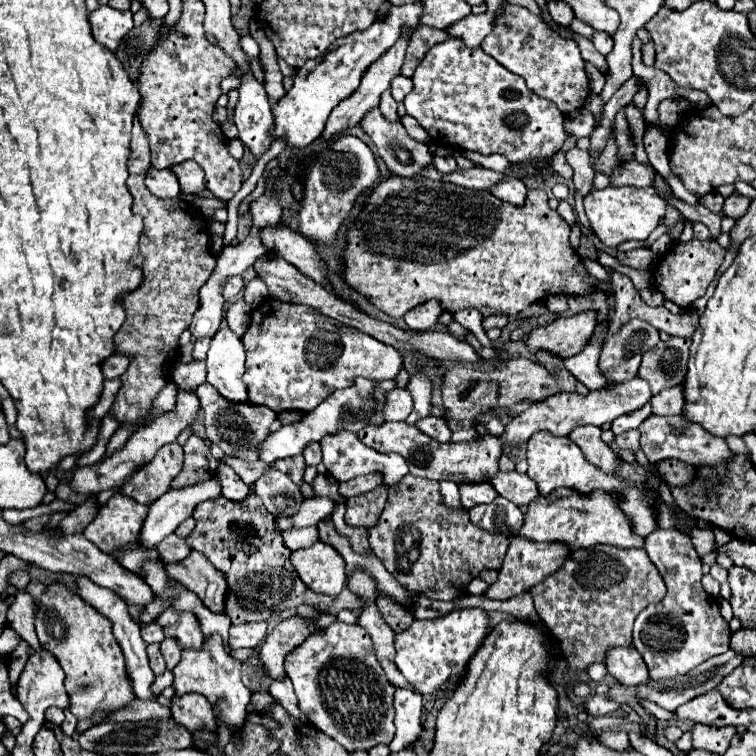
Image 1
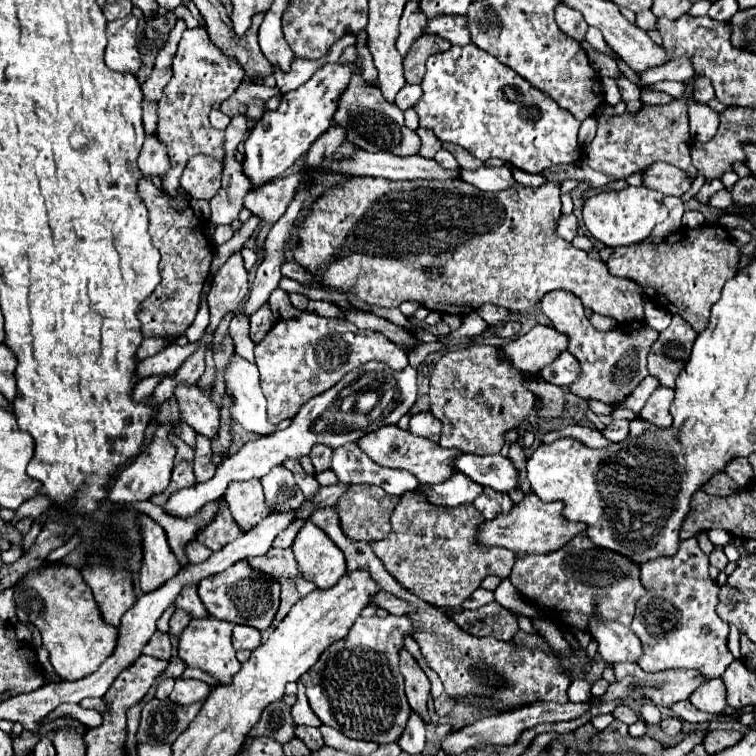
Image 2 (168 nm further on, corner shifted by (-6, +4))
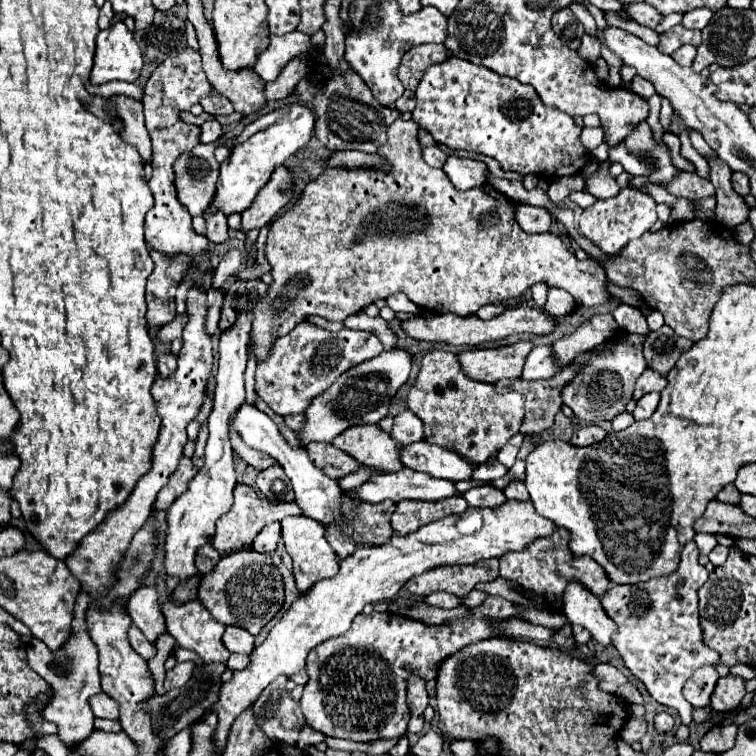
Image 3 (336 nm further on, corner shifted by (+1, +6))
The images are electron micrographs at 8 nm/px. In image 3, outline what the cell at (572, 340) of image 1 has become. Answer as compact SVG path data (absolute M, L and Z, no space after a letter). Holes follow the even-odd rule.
M518 342L502 348L476 348L458 356L462 372L476 382L494 384L502 378L518 378L524 358L532 350L530 342Z

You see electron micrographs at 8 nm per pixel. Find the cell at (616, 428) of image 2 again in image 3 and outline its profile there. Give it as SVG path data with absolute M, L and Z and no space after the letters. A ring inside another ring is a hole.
M592 424L592 426L584 426L584 428L576 430L572 434L572 438L570 438L570 444L584 448L584 446L592 446L592 444L600 442L604 436L606 436L606 430L602 430L600 426Z

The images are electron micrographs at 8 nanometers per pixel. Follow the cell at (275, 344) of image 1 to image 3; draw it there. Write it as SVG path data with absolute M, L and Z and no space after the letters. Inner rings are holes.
M300 322L292 334L278 338L268 360L256 368L256 394L280 416L304 412L310 402L324 394L340 374L352 366L378 356L384 350L382 342L364 330L328 332L310 322Z

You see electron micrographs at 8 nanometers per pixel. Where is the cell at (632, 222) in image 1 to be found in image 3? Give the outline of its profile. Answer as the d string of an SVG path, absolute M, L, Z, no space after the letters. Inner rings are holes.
M624 188L620 190L618 196L608 198L608 200L596 200L594 206L586 208L582 212L578 230L584 238L588 238L594 246L598 246L604 254L616 256L620 250L634 238L640 238L644 232L648 232L656 224L656 202L642 194L640 190L634 188Z

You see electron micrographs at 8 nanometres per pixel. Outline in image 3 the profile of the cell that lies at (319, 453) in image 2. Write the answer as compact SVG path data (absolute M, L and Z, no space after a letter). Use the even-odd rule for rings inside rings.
M310 442L306 450L312 462L320 470L324 470L324 474L330 474L330 478L344 478L348 474L354 474L362 466L358 460L344 454L342 450L336 450L328 442Z

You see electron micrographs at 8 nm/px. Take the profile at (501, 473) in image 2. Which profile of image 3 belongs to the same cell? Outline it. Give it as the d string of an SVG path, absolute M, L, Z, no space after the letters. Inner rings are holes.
M426 440L400 446L400 462L410 470L454 482L472 476L472 466L468 466L468 462L464 462L456 452L428 444Z

